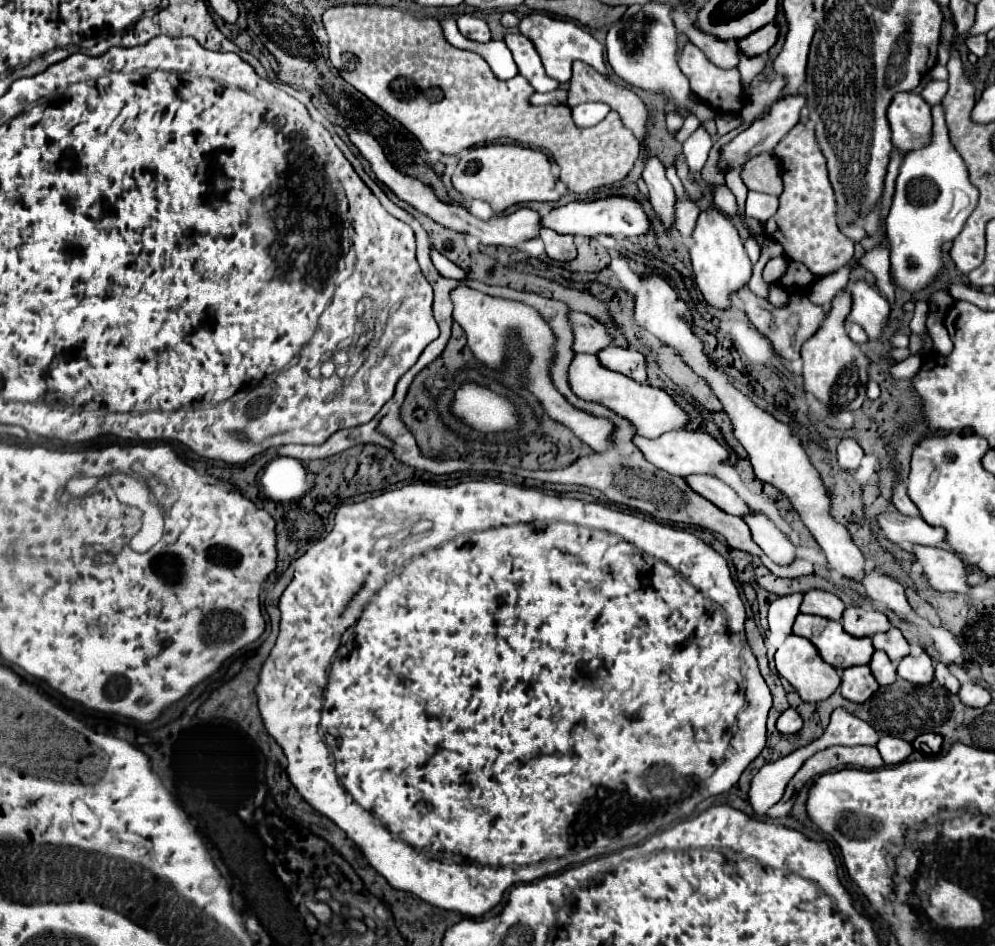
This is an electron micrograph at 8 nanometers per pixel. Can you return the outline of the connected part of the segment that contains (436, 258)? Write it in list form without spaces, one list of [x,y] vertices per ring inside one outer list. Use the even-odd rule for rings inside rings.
[[[431,247],[431,261],[433,261],[433,265],[437,267],[437,271],[443,277],[457,279],[457,281],[463,281],[465,279],[465,271],[461,267],[457,267],[453,261],[449,261],[445,255],[441,255],[435,247]]]

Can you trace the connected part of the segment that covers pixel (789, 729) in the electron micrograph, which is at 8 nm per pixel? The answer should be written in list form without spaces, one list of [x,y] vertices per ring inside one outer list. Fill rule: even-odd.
[[[789,707],[787,711],[783,711],[783,713],[779,715],[779,719],[777,719],[777,729],[779,729],[779,733],[793,735],[793,733],[797,733],[801,727],[803,727],[801,715],[799,715],[795,709],[791,709],[791,707]]]

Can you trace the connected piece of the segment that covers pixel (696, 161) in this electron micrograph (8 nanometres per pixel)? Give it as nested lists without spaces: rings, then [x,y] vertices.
[[[699,126],[698,129],[689,136],[689,139],[683,143],[683,153],[685,153],[687,165],[689,165],[689,169],[691,169],[693,173],[697,173],[697,171],[703,169],[711,147],[713,147],[713,137],[703,126]]]

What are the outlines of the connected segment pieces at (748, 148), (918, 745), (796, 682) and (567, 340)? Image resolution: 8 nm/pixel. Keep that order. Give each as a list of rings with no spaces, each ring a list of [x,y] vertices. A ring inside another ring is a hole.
[[[797,93],[797,95],[787,95],[779,101],[773,103],[773,107],[769,109],[769,113],[761,119],[757,119],[747,131],[739,133],[733,141],[729,141],[723,151],[721,151],[721,167],[727,171],[727,165],[733,165],[733,167],[743,167],[743,163],[753,157],[753,155],[759,155],[759,153],[771,153],[775,149],[775,145],[799,123],[799,111],[803,109],[805,105],[805,95],[803,93]]]
[[[923,733],[913,741],[913,747],[925,755],[937,755],[943,739],[937,733]]]
[[[789,635],[783,641],[783,645],[775,653],[775,663],[777,663],[779,675],[785,677],[797,689],[801,699],[809,701],[809,703],[817,703],[817,701],[829,697],[841,683],[841,677],[839,677],[837,669],[823,663],[821,655],[817,653],[817,647],[809,639],[803,639],[799,635]]]
[[[537,295],[537,303],[533,303],[533,307],[543,313],[543,317],[551,323],[551,327],[557,335],[557,363],[555,363],[553,381],[555,381],[557,389],[563,393],[563,391],[571,389],[571,387],[567,387],[569,381],[565,375],[565,367],[569,367],[571,357],[575,357],[575,351],[571,351],[571,341],[573,341],[571,323],[569,323],[571,309],[563,301],[547,299],[541,295]]]

